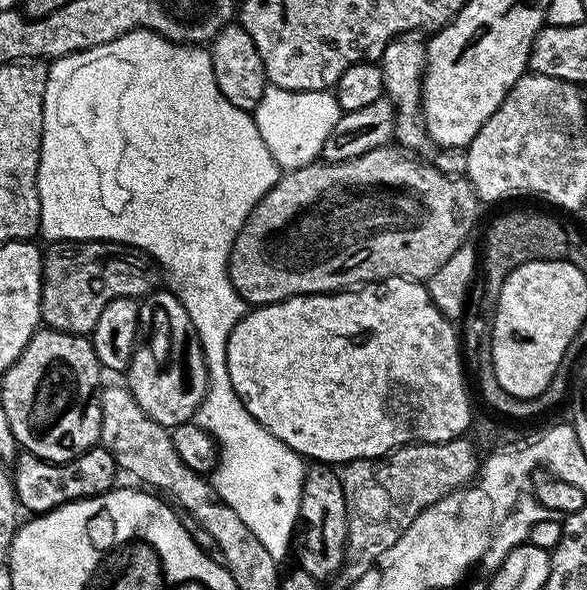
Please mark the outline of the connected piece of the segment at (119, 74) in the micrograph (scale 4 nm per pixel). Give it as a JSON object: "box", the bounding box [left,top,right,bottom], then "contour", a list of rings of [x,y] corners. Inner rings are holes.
{"box":[38,30,342,560],"contour":[[[132,30],[121,38],[110,40],[101,46],[90,48],[83,54],[68,54],[64,58],[55,59],[48,66],[48,83],[44,97],[44,119],[42,120],[42,140],[40,141],[40,163],[38,164],[38,196],[40,197],[40,234],[48,237],[49,243],[54,242],[118,242],[125,248],[131,248],[141,255],[147,256],[153,263],[157,262],[168,273],[167,285],[176,299],[184,305],[194,328],[198,332],[200,347],[208,365],[208,391],[200,407],[196,410],[195,423],[216,442],[218,457],[214,469],[210,474],[212,488],[216,496],[221,498],[227,506],[258,536],[258,541],[266,547],[266,552],[277,560],[289,557],[294,546],[294,535],[300,520],[300,496],[304,483],[306,462],[301,455],[292,451],[289,446],[282,444],[250,412],[246,412],[246,404],[238,400],[238,392],[234,392],[234,384],[230,384],[230,372],[226,368],[226,344],[230,340],[230,332],[238,324],[238,320],[246,313],[246,303],[234,285],[233,275],[228,275],[228,257],[237,245],[240,229],[248,221],[250,212],[274,188],[274,184],[281,176],[282,170],[296,170],[299,167],[309,166],[322,153],[326,136],[334,128],[342,111],[335,95],[331,91],[315,90],[314,92],[294,93],[293,90],[279,89],[277,86],[267,85],[262,100],[256,105],[253,114],[242,108],[234,108],[226,96],[218,88],[218,80],[214,80],[214,64],[212,55],[207,49],[196,44],[177,44],[155,34],[152,30]]]}

